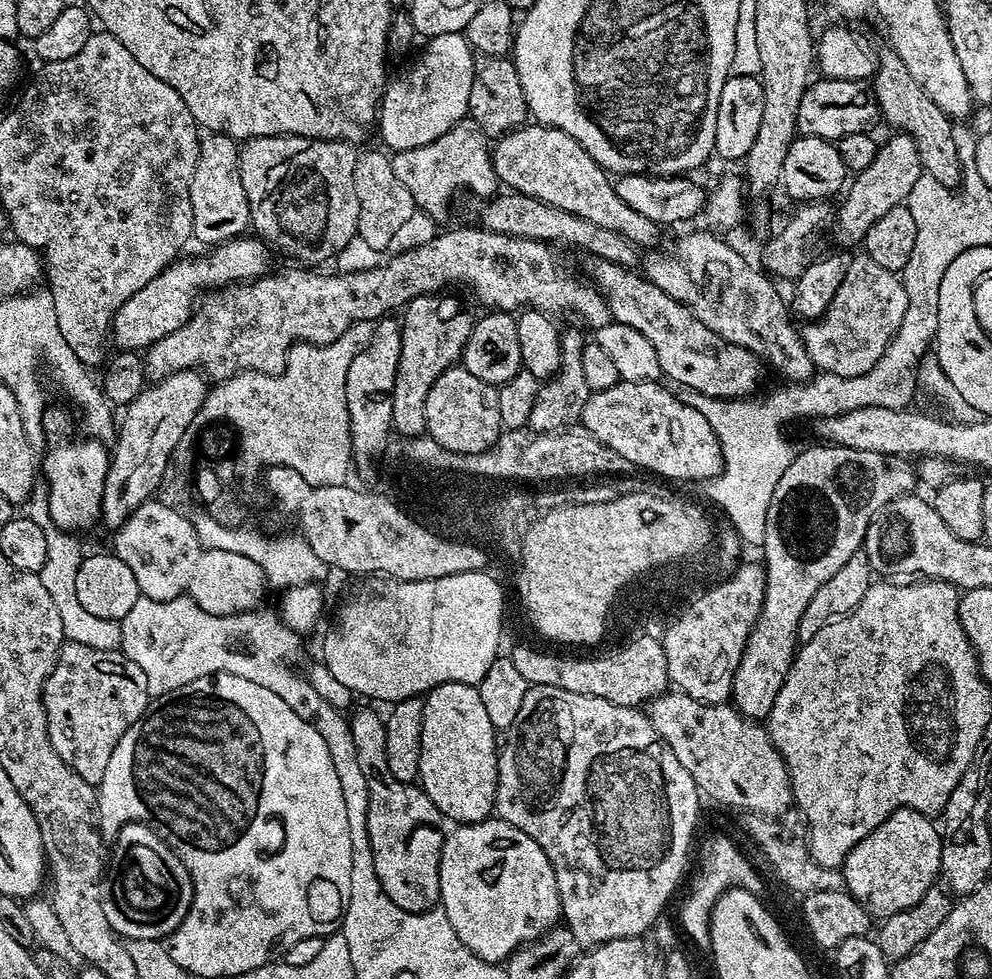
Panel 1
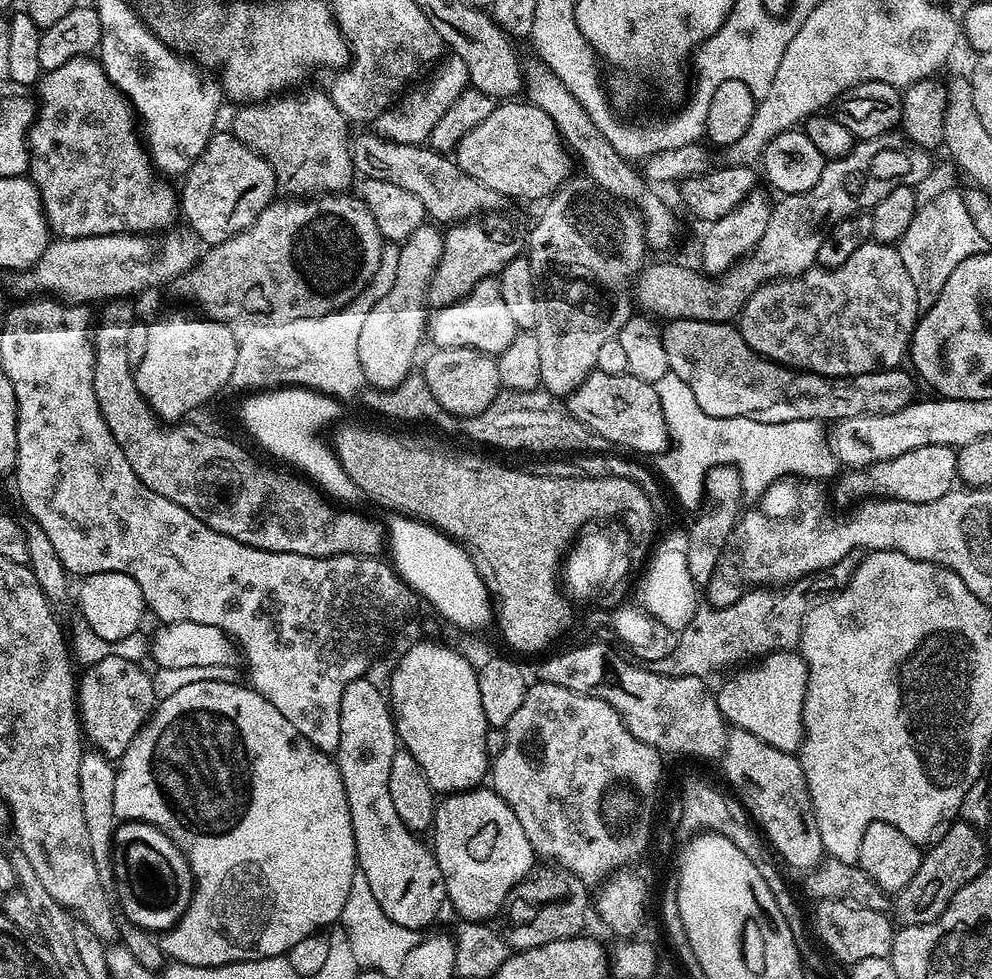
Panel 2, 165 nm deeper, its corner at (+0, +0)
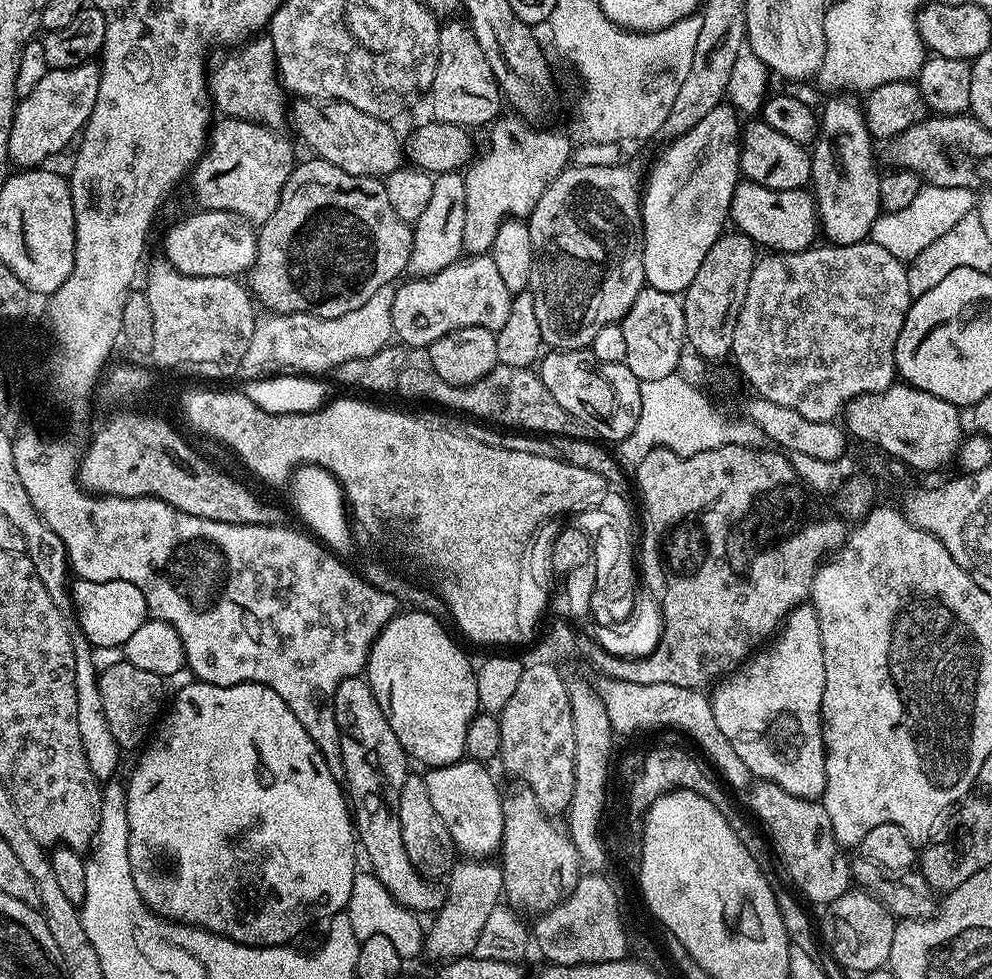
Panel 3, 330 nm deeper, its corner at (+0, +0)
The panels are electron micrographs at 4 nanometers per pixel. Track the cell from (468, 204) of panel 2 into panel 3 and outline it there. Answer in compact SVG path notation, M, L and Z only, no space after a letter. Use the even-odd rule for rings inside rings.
M298 98L294 100L295 104L290 108L290 120L293 120L294 126L299 136L305 144L310 146L319 159L326 160L340 170L345 170L348 174L358 174L362 177L383 178L388 176L394 170L403 167L404 155L403 143L399 142L391 123L382 119L374 118L373 115L365 114L362 110L355 109L349 103L340 101L319 101L309 100L307 98Z

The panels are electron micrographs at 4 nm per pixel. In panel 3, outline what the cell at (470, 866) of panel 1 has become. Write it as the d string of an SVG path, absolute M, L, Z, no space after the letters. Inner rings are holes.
M465 758L441 768L428 768L423 773L431 804L446 824L457 853L468 858L491 857L504 843L502 791L487 770L483 763Z

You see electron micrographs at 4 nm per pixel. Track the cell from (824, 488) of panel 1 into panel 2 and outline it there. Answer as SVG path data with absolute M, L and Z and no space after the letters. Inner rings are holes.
M922 446L898 458L883 460L869 468L848 470L840 480L840 492L851 502L865 498L891 498L906 502L934 502L952 491L957 483L956 449L950 446Z

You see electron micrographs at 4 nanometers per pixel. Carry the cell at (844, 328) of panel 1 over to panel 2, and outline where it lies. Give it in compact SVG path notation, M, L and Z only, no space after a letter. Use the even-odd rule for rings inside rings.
M869 242L858 246L837 268L813 266L790 280L763 284L744 303L738 317L742 338L759 356L793 370L817 372L819 376L857 376L900 368L910 352L912 332L921 315L917 291L900 257L899 247Z

